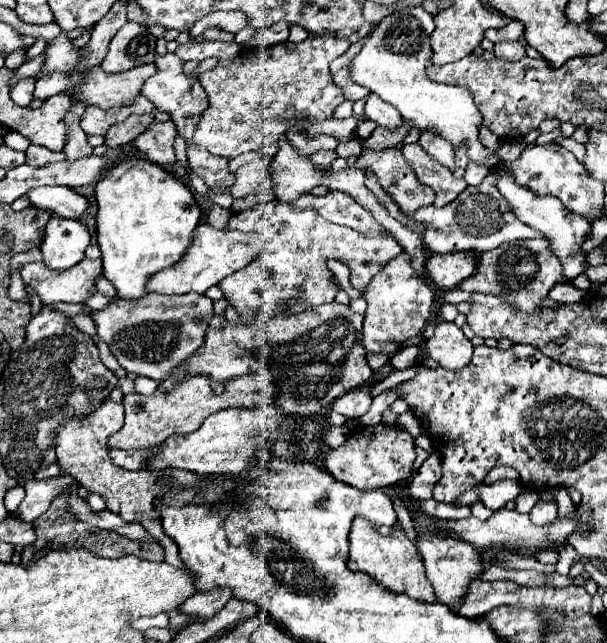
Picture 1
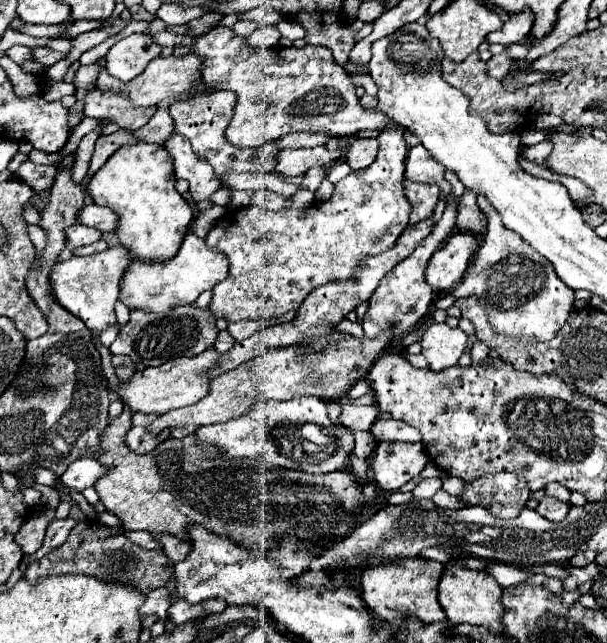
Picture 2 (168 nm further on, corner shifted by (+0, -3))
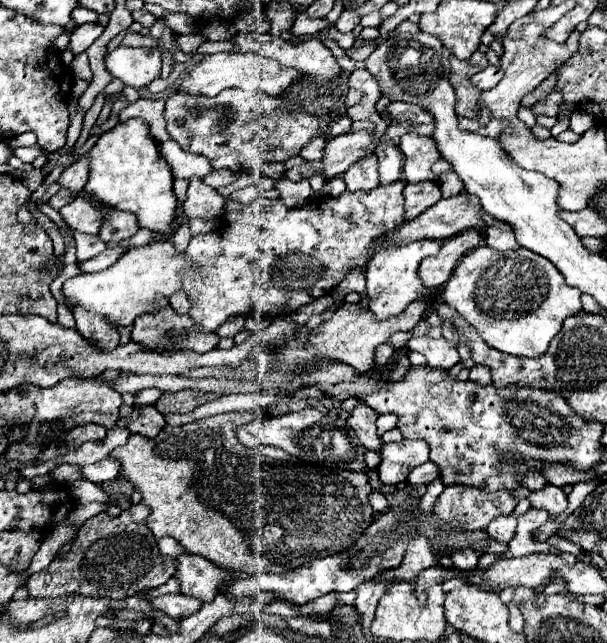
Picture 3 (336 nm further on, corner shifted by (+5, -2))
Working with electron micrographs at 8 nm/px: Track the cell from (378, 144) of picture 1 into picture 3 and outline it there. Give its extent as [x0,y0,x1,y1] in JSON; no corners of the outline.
[342,154,378,192]

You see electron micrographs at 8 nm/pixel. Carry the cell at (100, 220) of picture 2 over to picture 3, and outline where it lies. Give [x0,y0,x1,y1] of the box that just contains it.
[100,210,138,242]

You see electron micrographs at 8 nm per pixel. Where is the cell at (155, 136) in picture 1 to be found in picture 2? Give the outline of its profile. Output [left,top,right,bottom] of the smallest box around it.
[163,133,219,203]

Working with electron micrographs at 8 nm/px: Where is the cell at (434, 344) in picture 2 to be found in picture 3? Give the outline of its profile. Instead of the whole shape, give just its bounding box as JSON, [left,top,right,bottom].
[408,336,460,370]

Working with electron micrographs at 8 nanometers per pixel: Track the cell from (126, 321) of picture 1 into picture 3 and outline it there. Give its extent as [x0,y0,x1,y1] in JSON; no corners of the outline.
[132,300,220,352]

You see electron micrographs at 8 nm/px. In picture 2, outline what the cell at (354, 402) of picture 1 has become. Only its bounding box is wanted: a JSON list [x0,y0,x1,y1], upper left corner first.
[339,405,379,431]

